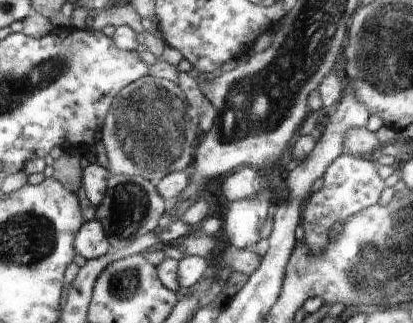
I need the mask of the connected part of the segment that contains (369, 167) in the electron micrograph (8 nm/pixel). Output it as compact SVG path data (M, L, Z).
M346 152L341 153L327 167L323 177L323 186L312 192L302 208L304 243L313 256L321 255L331 240L329 230L335 222L343 222L356 212L364 211L379 202L385 186L384 179L379 177L377 165L363 158L355 158Z

